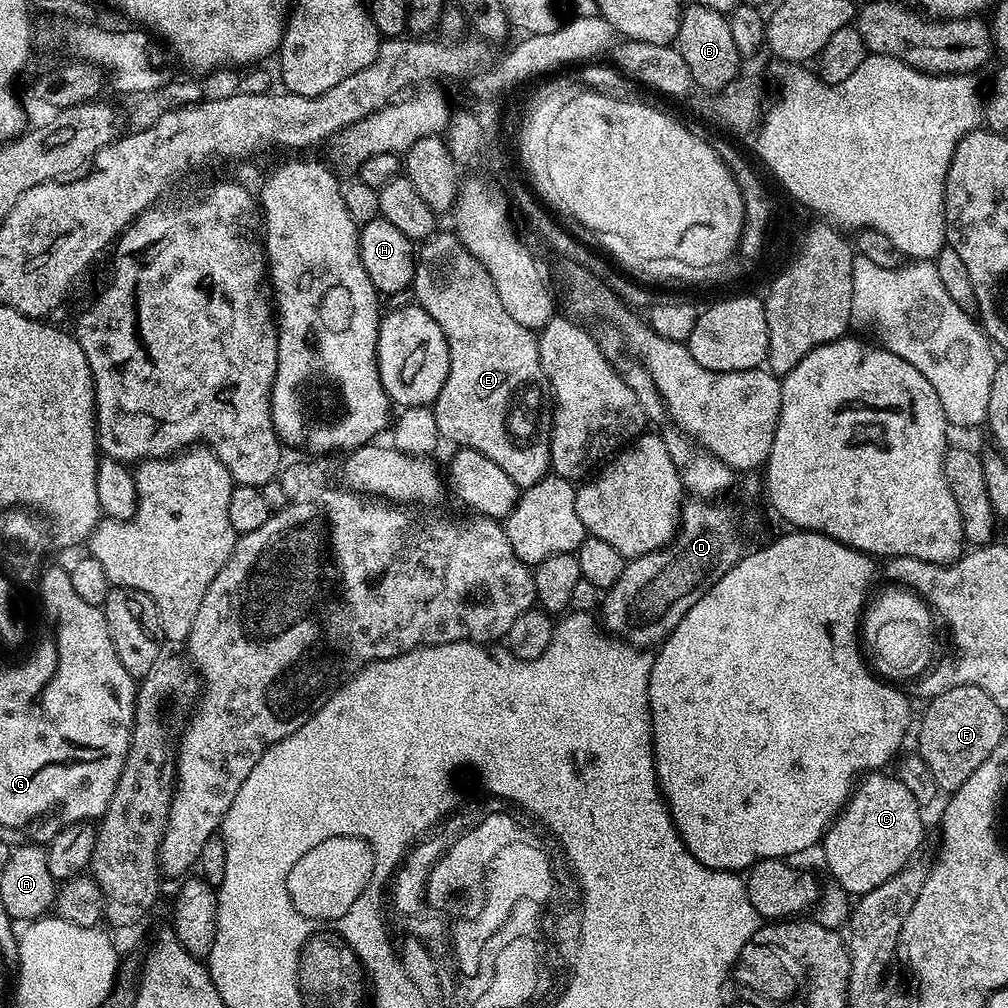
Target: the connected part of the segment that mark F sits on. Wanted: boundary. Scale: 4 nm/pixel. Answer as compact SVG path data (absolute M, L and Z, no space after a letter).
M958 685L953 689L946 689L942 694L929 699L923 706L924 717L921 720L919 717L920 733L916 736L917 742L920 743L920 756L938 787L955 790L962 786L962 782L966 782L966 778L970 778L970 774L974 774L974 770L978 770L978 766L982 766L982 762L986 762L986 758L990 758L992 751L1005 739L1006 712L978 685Z

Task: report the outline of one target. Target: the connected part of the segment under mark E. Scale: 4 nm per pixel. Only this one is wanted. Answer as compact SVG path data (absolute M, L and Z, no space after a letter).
M437 230L419 245L411 290L415 303L426 310L434 322L438 322L448 343L450 370L434 405L439 435L445 441L453 440L453 445L486 454L490 462L498 462L498 466L514 478L517 488L523 490L534 486L543 476L549 475L552 462L550 434L553 403L548 379L542 370L537 333L510 318L509 311L498 298L490 274L462 244L455 231Z

